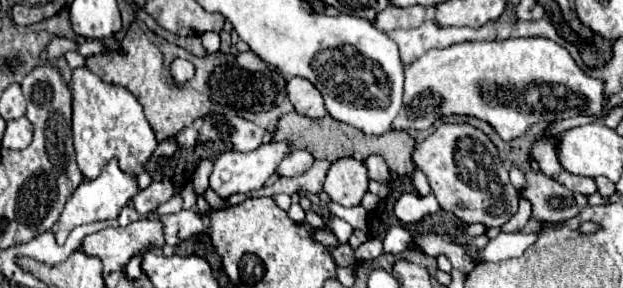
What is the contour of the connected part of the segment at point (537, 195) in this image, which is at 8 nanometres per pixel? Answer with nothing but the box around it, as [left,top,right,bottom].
[523,172,589,222]

